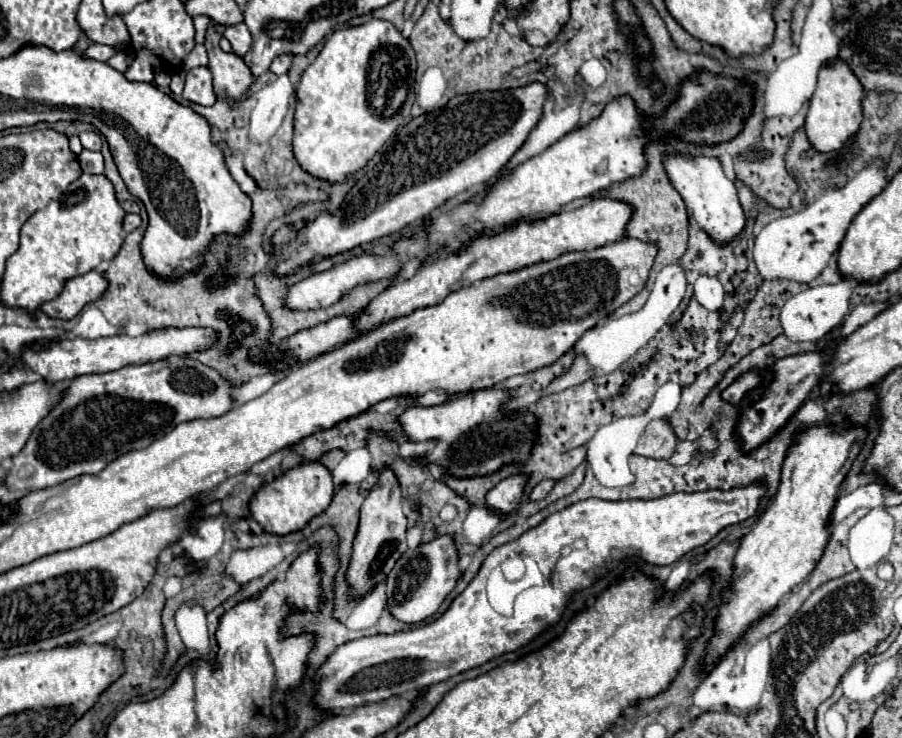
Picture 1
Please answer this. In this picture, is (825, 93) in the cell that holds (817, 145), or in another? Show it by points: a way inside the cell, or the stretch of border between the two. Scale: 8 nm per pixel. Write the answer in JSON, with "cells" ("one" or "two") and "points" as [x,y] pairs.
{"cells":"one","points":[[830,120]]}

